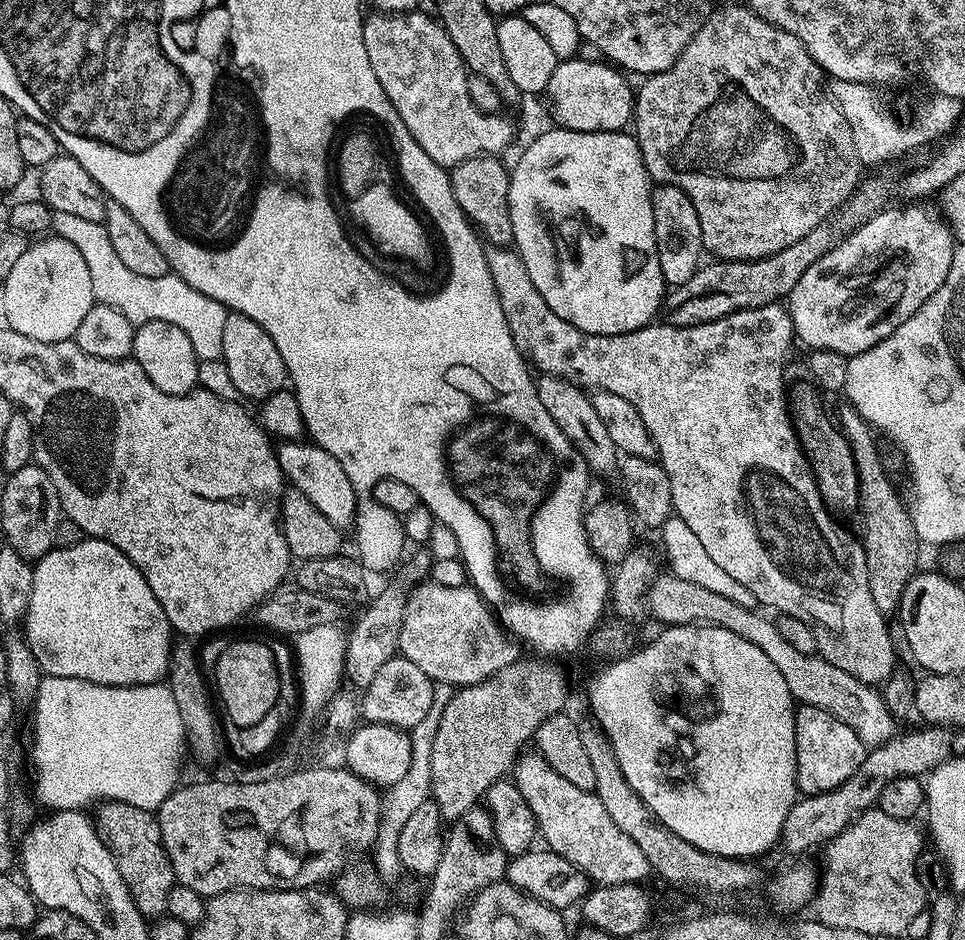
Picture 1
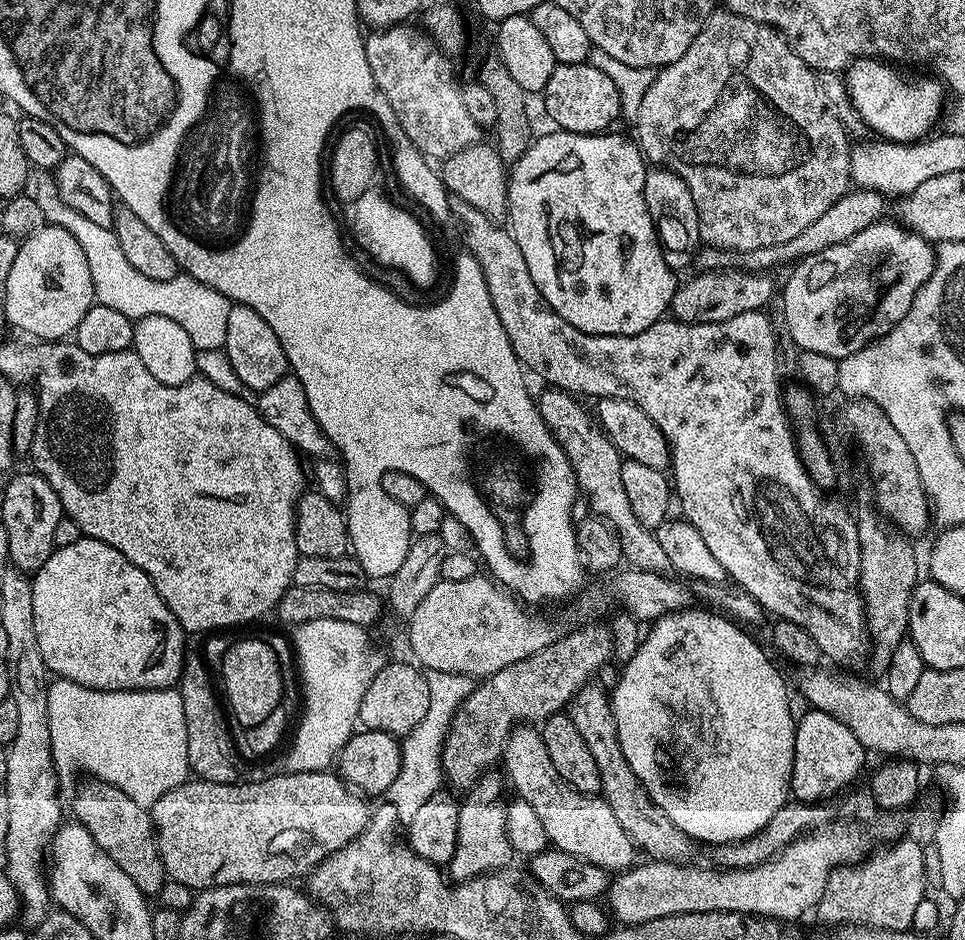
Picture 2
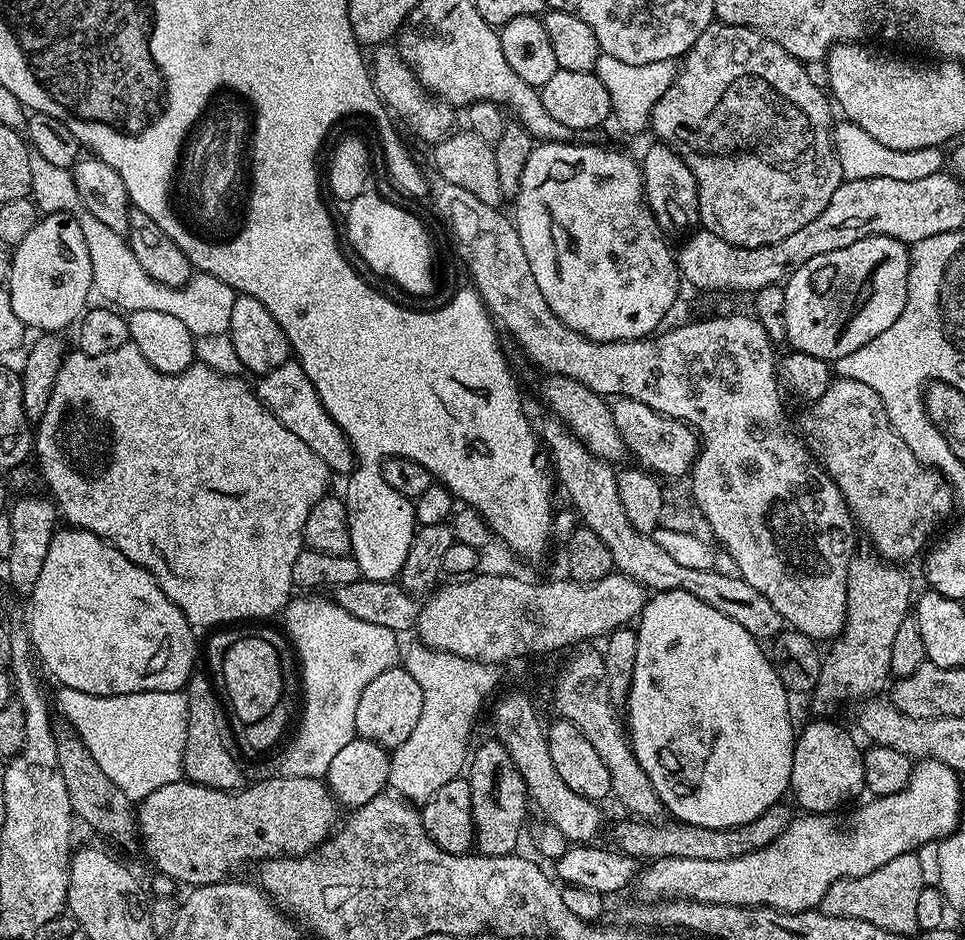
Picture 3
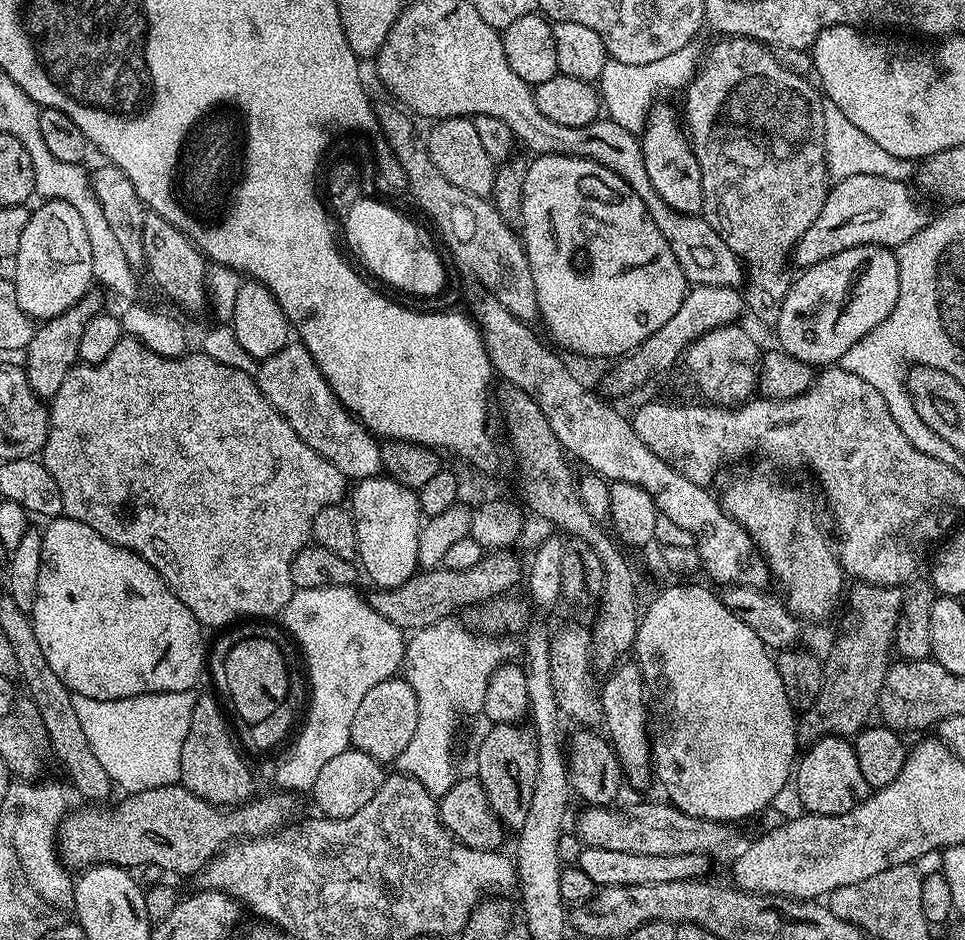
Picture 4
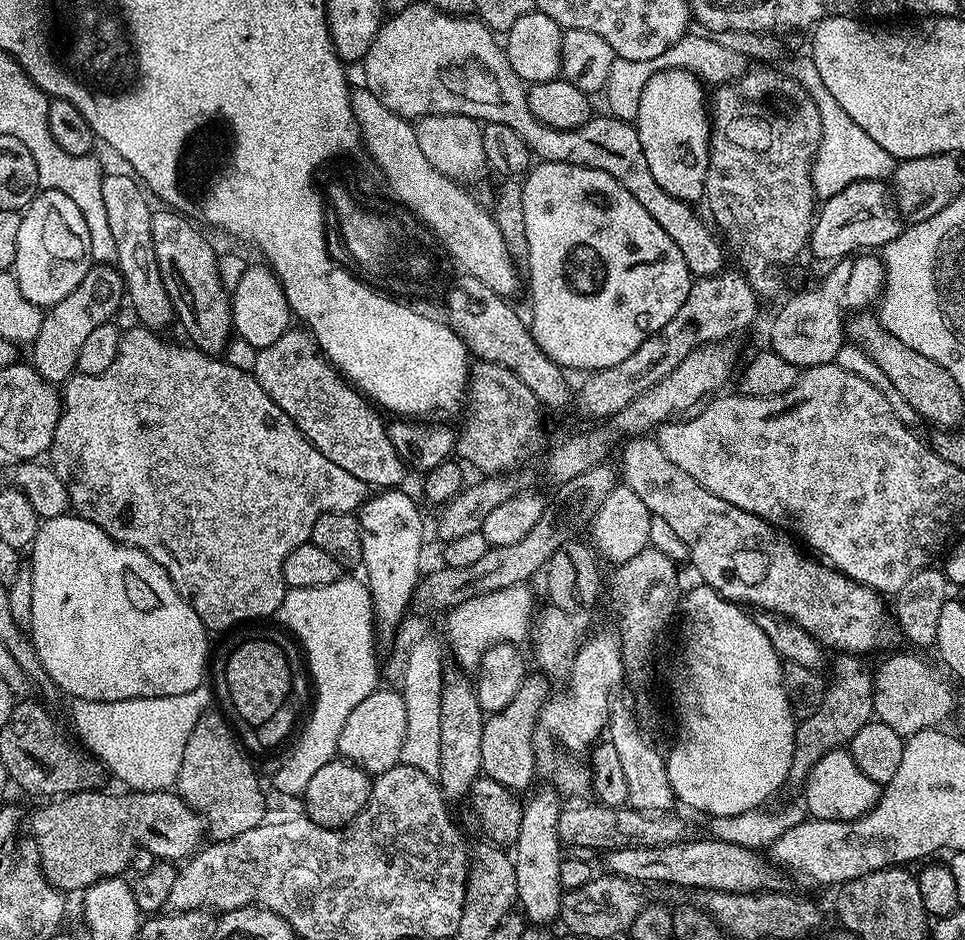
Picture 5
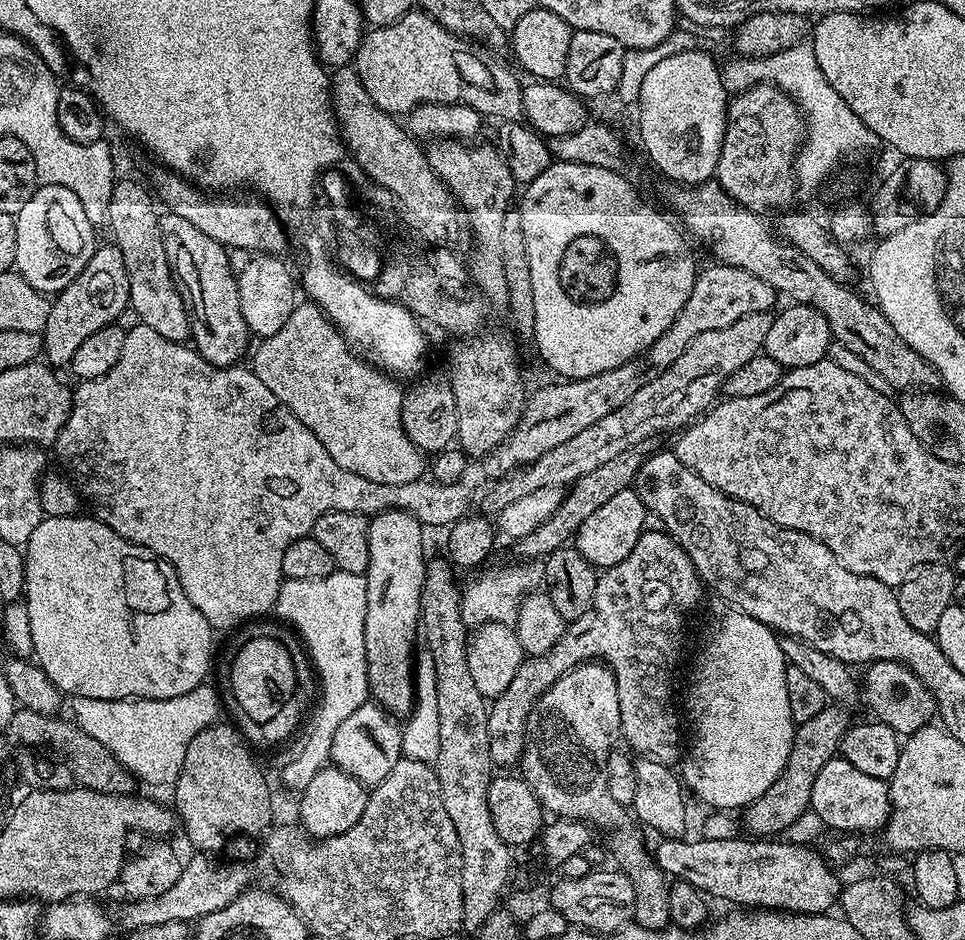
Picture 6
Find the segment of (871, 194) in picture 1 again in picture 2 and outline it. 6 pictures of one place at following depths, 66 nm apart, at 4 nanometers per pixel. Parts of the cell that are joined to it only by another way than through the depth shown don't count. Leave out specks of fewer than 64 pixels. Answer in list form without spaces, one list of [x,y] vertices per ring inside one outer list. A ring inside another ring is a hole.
[[[706,270],[677,287],[670,316],[684,324],[709,324],[738,318],[738,314],[767,309],[772,296],[772,280],[768,272],[745,272],[743,270]]]

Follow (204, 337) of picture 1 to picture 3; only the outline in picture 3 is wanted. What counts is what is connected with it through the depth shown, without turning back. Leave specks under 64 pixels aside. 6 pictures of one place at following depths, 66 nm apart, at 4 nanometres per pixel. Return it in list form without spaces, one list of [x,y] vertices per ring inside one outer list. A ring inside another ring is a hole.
[[[33,154],[30,158],[30,170],[32,171],[31,199],[36,201],[37,209],[44,214],[49,212],[74,214],[74,219],[82,230],[82,238],[86,238],[95,295],[100,295],[105,305],[124,314],[136,310],[156,310],[160,315],[170,314],[171,317],[178,318],[194,337],[222,335],[229,331],[230,314],[233,313],[238,293],[230,286],[226,286],[226,282],[205,272],[189,275],[188,282],[183,288],[171,288],[154,282],[154,278],[150,278],[150,274],[146,274],[146,270],[138,266],[138,258],[134,258],[127,239],[121,233],[110,230],[110,226],[102,226],[102,222],[98,222],[94,214],[84,209],[69,169],[50,166],[46,158]]]

